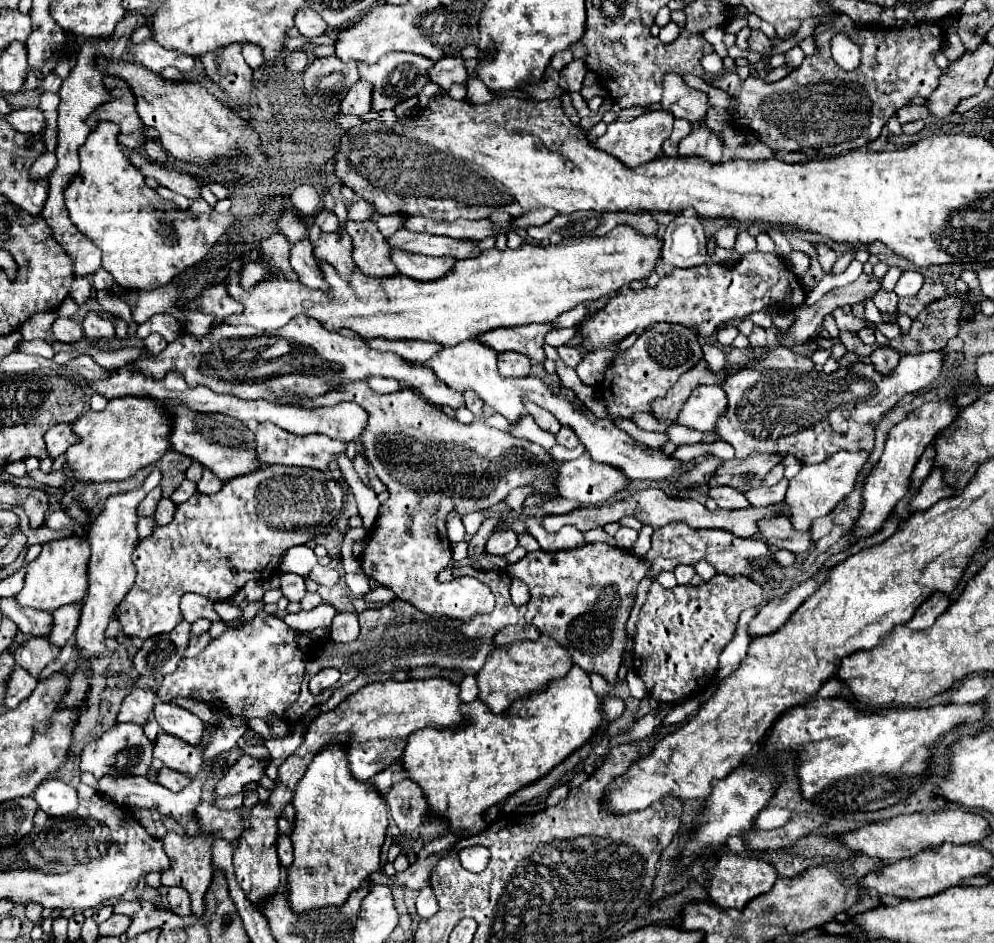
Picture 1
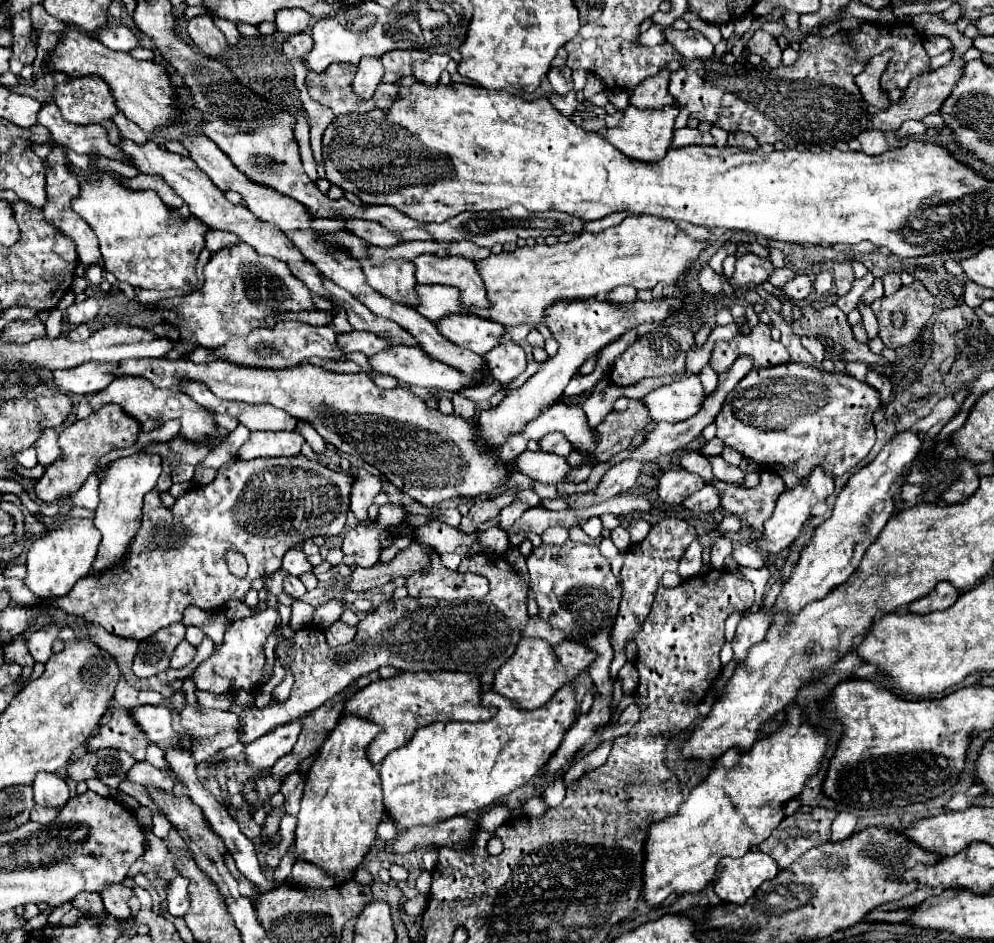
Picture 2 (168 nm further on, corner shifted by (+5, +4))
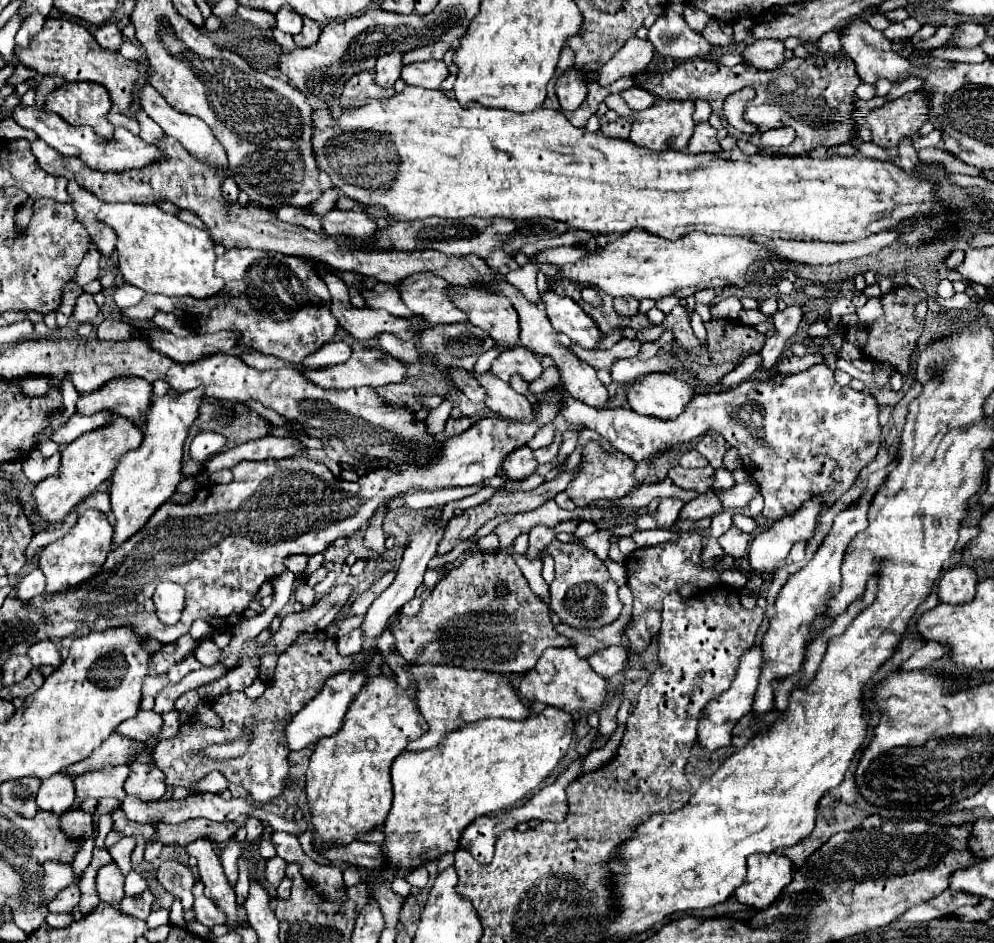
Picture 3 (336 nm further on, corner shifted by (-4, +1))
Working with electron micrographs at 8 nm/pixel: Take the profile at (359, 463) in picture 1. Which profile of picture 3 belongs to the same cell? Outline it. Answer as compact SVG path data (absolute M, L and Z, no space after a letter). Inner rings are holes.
M380 506L374 516L370 518L368 522L368 528L366 528L366 534L364 534L364 546L382 554L386 548L384 548L384 542L386 542L386 536L384 536L384 530L382 530L382 522L384 522L384 516L386 516L388 508L386 506Z

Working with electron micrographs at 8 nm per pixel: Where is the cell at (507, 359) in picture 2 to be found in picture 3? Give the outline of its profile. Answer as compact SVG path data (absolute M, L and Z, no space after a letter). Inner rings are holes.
M514 346L514 348L502 350L502 354L494 360L490 370L496 376L500 376L504 382L510 382L510 378L516 374L522 376L526 382L530 382L544 372L536 354L524 346Z

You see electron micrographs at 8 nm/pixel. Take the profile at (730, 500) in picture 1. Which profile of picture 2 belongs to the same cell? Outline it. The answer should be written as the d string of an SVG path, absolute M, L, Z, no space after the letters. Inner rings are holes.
M705 485L703 489L691 493L683 503L681 503L685 509L689 511L701 511L701 513L713 513L717 511L717 505L719 505L719 495L717 495L717 489L713 485Z

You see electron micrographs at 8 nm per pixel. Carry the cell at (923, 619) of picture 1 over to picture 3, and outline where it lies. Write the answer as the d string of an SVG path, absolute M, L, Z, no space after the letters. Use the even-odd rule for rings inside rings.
M956 566L942 574L938 582L938 600L946 604L966 604L974 598L978 574L968 566Z

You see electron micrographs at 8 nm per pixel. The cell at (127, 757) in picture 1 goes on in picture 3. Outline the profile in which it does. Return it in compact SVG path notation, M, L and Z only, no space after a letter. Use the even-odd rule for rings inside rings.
M128 764L122 766L106 766L94 772L84 772L74 778L76 796L78 798L102 798L102 796L114 796L120 802L126 798L124 792L124 780L128 776Z

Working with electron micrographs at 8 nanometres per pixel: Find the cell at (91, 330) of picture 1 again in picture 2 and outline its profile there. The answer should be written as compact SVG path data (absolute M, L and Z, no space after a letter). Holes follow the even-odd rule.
M87 297L85 301L81 301L81 303L75 303L75 305L71 305L71 307L67 309L67 319L69 319L69 323L73 323L73 325L91 323L91 321L95 319L97 311L99 311L97 299L93 299L93 297Z

